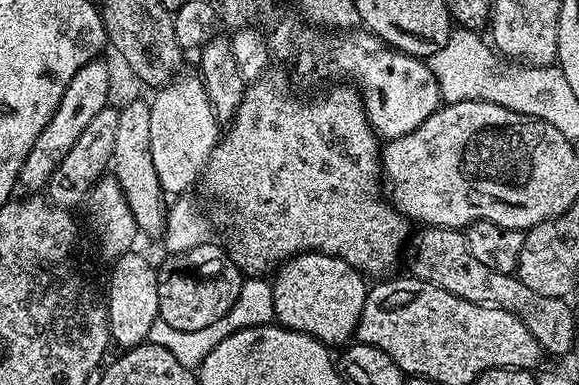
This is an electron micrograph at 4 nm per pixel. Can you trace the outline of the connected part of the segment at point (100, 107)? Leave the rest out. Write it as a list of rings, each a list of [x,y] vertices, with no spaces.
[[[98,57],[90,64],[82,64],[82,68],[74,72],[74,80],[66,84],[66,92],[62,92],[62,100],[58,100],[58,108],[54,116],[50,116],[50,124],[46,124],[46,128],[38,132],[38,140],[34,140],[34,148],[26,152],[26,160],[22,160],[20,169],[19,185],[25,186],[28,192],[40,192],[47,187],[50,176],[54,176],[54,168],[62,164],[66,152],[74,148],[78,136],[82,136],[90,120],[94,120],[98,112],[109,109],[108,93],[112,90],[112,70],[104,61],[103,57]]]

